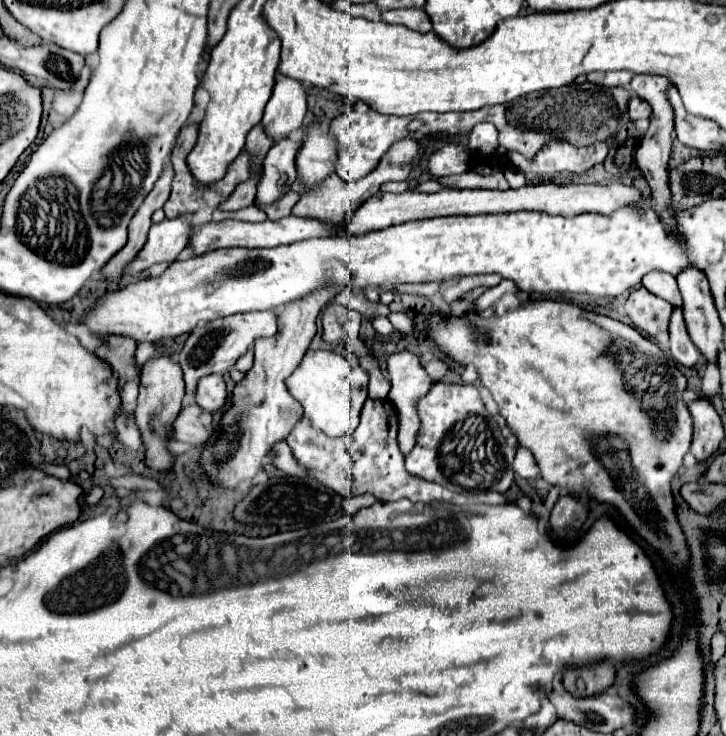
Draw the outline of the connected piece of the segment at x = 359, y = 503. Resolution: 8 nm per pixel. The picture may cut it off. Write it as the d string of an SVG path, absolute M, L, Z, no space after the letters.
M363 493L363 495L355 495L355 497L346 498L343 501L343 510L345 514L353 515L357 513L361 507L369 507L375 503L375 497L371 497L371 493Z

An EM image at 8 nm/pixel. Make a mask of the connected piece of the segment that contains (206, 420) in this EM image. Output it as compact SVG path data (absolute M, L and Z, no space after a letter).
M185 403L171 425L171 439L191 445L203 445L211 433L211 413L203 411L197 403Z

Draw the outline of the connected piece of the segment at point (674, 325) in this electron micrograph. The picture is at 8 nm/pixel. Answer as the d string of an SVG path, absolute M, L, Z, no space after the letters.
M675 307L671 313L671 325L669 325L669 343L671 343L671 355L673 359L683 365L683 367L693 367L697 365L699 359L699 349L693 345L687 329L685 329L685 321L683 321L683 313L681 307Z

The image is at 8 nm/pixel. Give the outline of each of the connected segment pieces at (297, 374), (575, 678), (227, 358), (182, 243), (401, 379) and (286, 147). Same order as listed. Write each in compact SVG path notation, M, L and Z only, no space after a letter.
M309 351L299 367L287 377L289 393L303 405L305 417L327 437L341 437L357 429L359 413L367 399L367 373L349 355L339 351Z
M599 663L587 669L569 669L563 673L565 689L575 697L591 697L607 691L615 683L615 667Z
M249 311L249 313L237 313L229 317L221 317L215 321L209 321L205 327L193 329L189 339L185 341L183 351L179 353L179 365L183 369L183 379L187 383L187 393L193 395L199 377L221 373L235 365L235 361L247 353L247 349L257 341L259 337L271 337L271 333L277 331L277 311Z
M185 213L171 219L169 223L153 223L145 247L137 253L129 267L139 273L155 263L173 263L179 257L179 253L189 245L193 217L195 213Z
M409 351L391 355L387 369L393 381L389 401L395 405L399 415L399 449L403 455L407 455L413 449L415 435L419 431L415 401L431 389L433 381L423 369L419 357Z
M285 137L273 143L265 161L263 161L263 177L257 185L255 205L267 205L279 199L295 181L295 155L299 143Z

